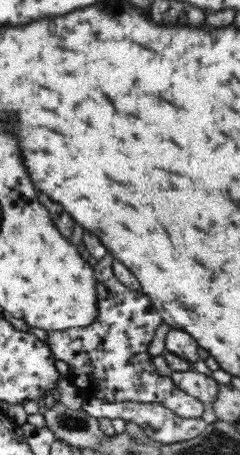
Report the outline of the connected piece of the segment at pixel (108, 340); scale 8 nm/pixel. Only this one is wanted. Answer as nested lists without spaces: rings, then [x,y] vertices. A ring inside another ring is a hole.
[[[107,255],[95,265],[97,290],[97,319],[87,327],[73,327],[65,331],[47,331],[45,343],[51,349],[53,358],[69,365],[69,377],[84,399],[95,398],[105,403],[123,403],[123,401],[138,401],[139,403],[161,403],[173,414],[182,418],[201,418],[205,405],[201,400],[185,393],[174,383],[172,376],[163,376],[157,372],[154,357],[148,349],[155,337],[155,331],[161,325],[162,318],[155,310],[150,297],[142,291],[128,289],[119,282],[112,270],[113,257]]]

